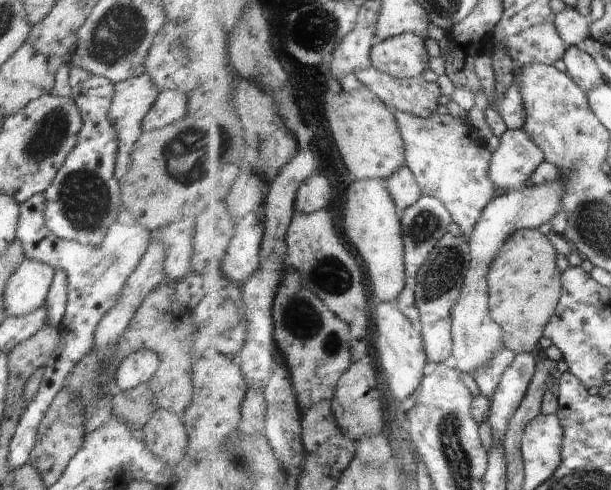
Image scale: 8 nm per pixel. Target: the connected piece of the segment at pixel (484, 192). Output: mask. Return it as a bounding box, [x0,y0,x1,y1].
[397,111,504,239]

